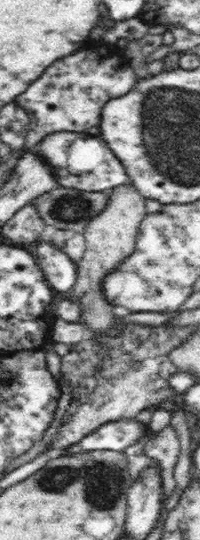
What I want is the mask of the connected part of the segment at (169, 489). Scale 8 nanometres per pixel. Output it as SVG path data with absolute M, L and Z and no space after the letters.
M170 425L149 436L145 442L145 454L158 463L163 474L163 506L167 504L176 490L174 467L178 461L177 457L181 454L179 450L181 450L181 444L179 444L177 432Z

